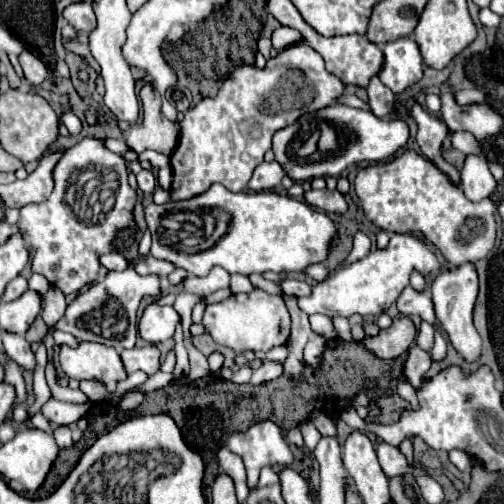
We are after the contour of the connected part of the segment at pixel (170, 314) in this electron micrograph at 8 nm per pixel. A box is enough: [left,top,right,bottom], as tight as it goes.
[139,304,181,344]

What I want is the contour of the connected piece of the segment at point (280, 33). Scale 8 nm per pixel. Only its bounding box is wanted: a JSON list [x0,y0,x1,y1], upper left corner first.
[271,26,301,50]

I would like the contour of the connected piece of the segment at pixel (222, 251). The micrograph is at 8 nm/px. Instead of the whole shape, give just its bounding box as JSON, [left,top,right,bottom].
[145,184,335,276]

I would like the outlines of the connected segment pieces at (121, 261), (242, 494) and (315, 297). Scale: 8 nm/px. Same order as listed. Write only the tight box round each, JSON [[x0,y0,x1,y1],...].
[[99,252,129,270],[219,446,249,502],[299,234,441,318]]

